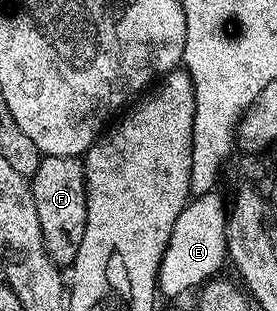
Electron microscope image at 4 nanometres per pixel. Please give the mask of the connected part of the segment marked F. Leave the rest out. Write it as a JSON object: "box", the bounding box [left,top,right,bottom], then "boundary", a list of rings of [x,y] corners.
{"box":[30,156,88,267],"boundary":[[[43,156],[30,181],[32,199],[36,199],[36,215],[40,219],[40,235],[44,235],[44,247],[48,255],[59,267],[70,267],[83,242],[85,220],[88,216],[88,203],[85,191],[85,167],[82,157]]]}

